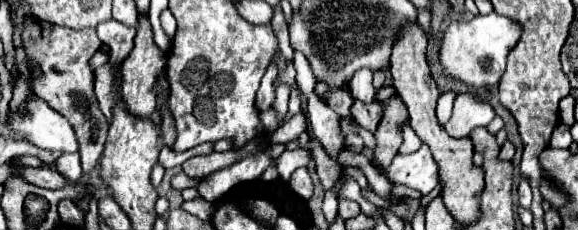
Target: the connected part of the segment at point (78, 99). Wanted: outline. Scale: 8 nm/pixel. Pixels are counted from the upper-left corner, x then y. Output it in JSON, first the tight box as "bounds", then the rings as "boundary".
{"bounds":[22,16,108,174],"boundary":[[[28,16],[24,20],[22,46],[26,56],[42,70],[40,76],[32,72],[34,94],[44,98],[74,126],[80,146],[82,172],[88,174],[96,170],[108,132],[108,122],[106,118],[102,118],[102,112],[98,110],[98,100],[94,98],[94,70],[90,68],[90,58],[102,46],[96,30],[70,30]]]}

